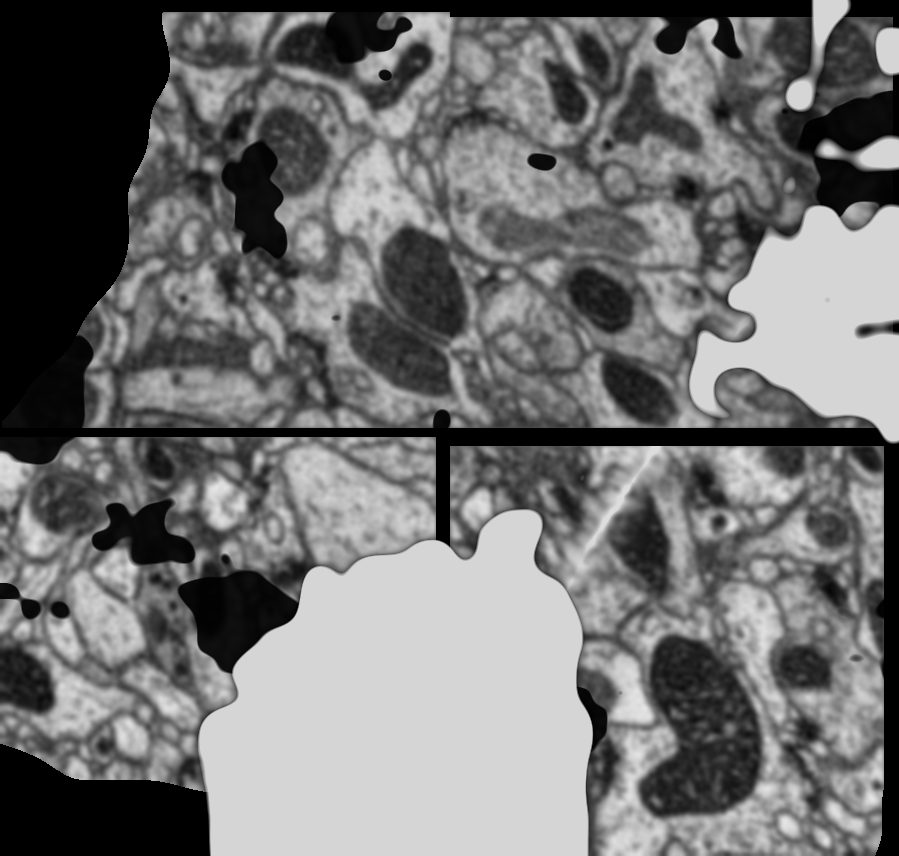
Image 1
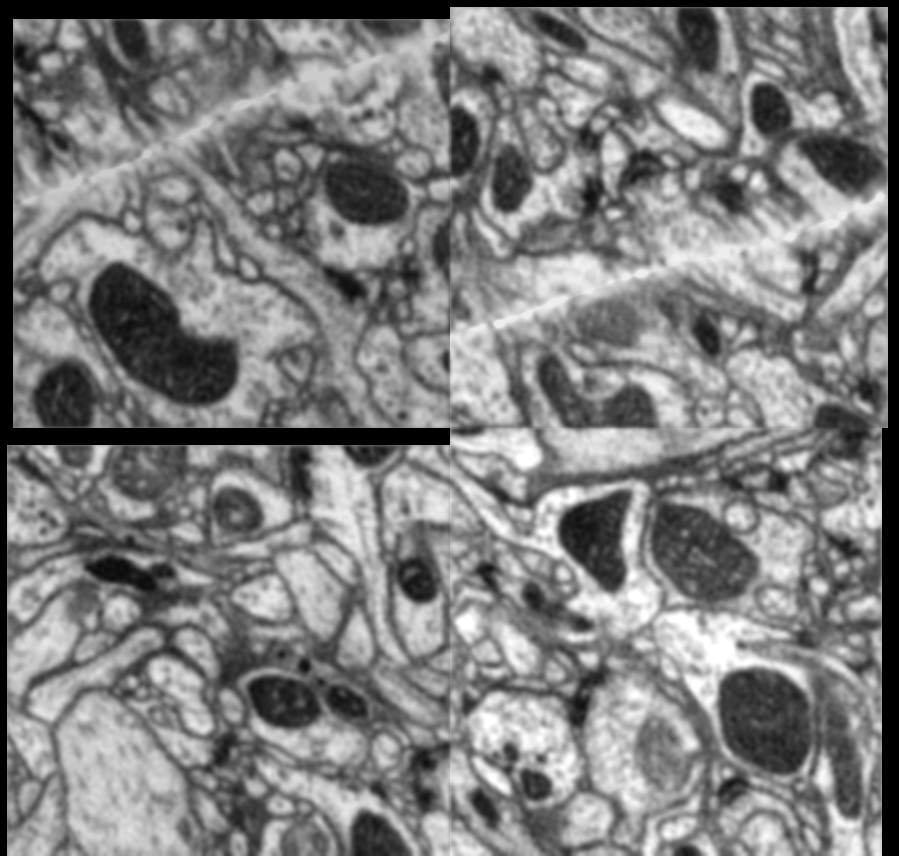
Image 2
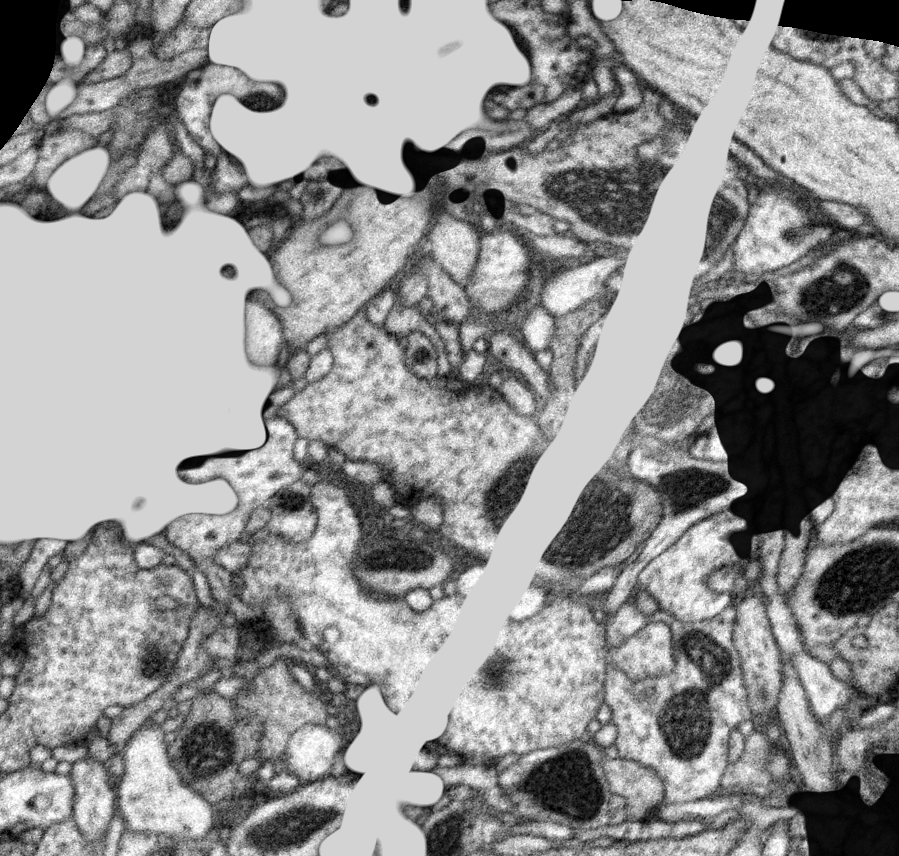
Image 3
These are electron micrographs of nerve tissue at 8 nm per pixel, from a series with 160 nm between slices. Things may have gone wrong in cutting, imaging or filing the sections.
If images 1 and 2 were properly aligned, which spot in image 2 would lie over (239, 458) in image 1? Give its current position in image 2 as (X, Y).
(121, 662)

